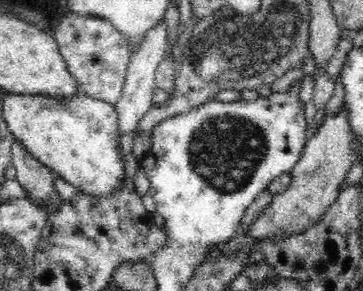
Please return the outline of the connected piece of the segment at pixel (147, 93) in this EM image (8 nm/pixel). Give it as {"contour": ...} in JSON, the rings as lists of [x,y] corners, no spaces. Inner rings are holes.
{"contour":[[[164,19],[146,33],[144,41],[140,43],[140,47],[134,51],[127,65],[125,81],[120,99],[115,105],[119,117],[119,125],[121,134],[129,134],[137,129],[140,120],[148,113],[153,106],[152,96],[155,87],[155,73],[158,64],[165,58],[168,53],[168,31],[166,30],[166,22]]]}

